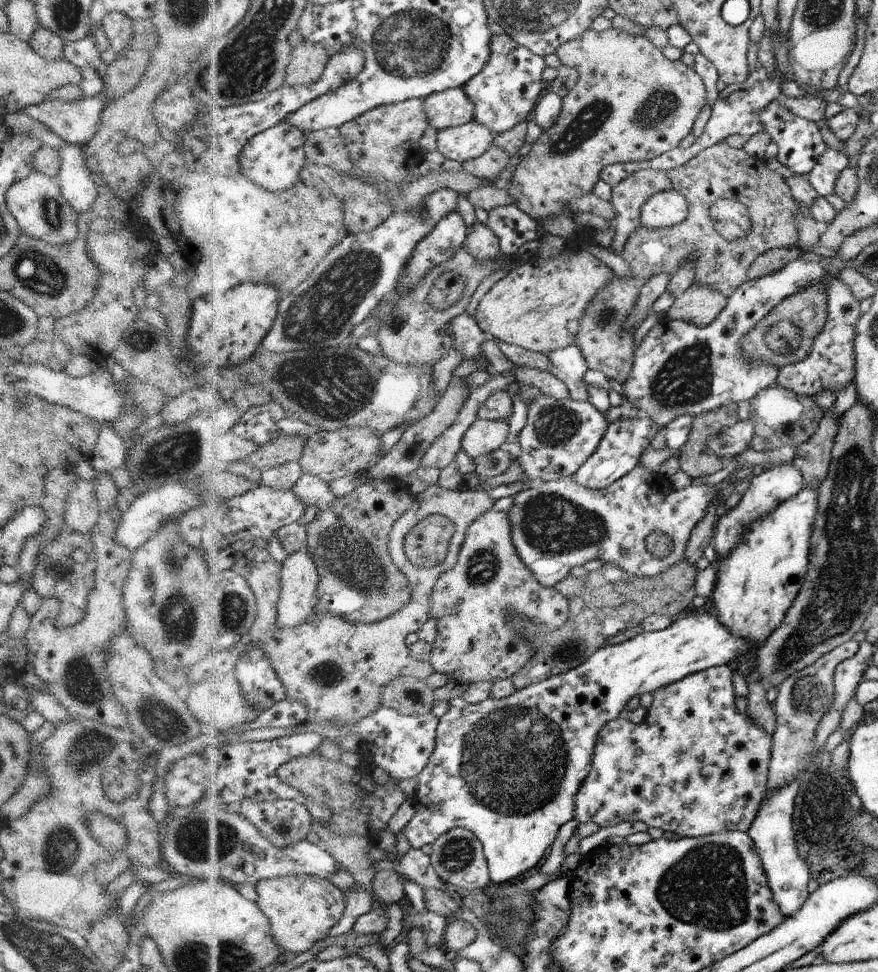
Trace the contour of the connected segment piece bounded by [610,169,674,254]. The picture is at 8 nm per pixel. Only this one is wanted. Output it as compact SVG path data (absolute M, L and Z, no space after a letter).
M642 169L611 188L611 203L616 211L612 246L620 254L628 236L641 225L642 208L656 193L674 188L670 176L658 169Z

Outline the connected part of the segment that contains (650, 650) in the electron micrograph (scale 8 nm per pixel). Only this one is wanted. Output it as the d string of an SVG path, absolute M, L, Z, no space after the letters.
M699 612L696 616L677 617L670 623L668 628L660 630L660 632L644 631L622 643L604 645L602 648L596 650L583 665L578 665L575 669L552 676L552 678L544 679L542 682L532 683L532 686L517 689L506 699L492 699L488 697L481 703L472 704L467 703L462 696L452 698L450 700L450 704L452 704L450 712L440 720L438 748L436 748L436 752L432 755L430 764L428 764L426 770L419 776L420 786L416 799L413 801L416 814L406 826L406 835L410 840L411 846L413 848L425 848L426 844L434 845L439 838L451 833L455 828L465 828L480 840L492 882L505 885L519 881L520 876L524 876L532 868L540 866L540 862L544 860L548 848L556 840L560 826L575 818L574 796L576 796L582 781L590 774L592 755L594 754L596 740L598 740L598 732L606 726L607 722L615 721L616 718L620 717L623 709L626 708L628 700L631 700L634 696L641 696L646 692L656 692L656 690L662 689L663 686L671 685L696 672L710 669L711 667L727 665L738 654L748 652L748 650L750 650L750 642L744 640L744 638L736 638L736 635L733 635L731 630L728 630L728 627L725 627L719 621L718 616Z

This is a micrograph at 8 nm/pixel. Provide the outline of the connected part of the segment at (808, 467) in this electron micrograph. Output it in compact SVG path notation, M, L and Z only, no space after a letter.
M827 411L823 416L819 430L810 440L797 446L798 454L794 456L792 463L803 471L803 479L806 488L819 486L824 482L830 464L834 436L838 432L838 422L841 416Z

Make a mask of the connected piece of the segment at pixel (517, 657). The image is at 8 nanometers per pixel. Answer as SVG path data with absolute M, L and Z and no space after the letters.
M493 508L480 514L468 527L457 556L456 568L440 578L433 600L433 617L438 621L438 636L434 642L431 664L437 672L444 673L451 681L465 681L470 685L496 679L511 679L526 664L530 664L528 660L535 653L535 648L532 648L528 640L524 640L522 634L506 624L506 610L542 622L545 628L560 628L572 615L568 598L554 587L540 583L534 572L520 558L515 548L511 515L508 511Z

